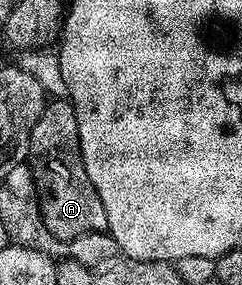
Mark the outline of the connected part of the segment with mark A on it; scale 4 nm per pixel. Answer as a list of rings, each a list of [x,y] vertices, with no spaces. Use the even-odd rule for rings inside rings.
[[[48,99],[41,118],[37,118],[37,126],[33,126],[26,163],[31,166],[39,195],[39,213],[49,234],[59,240],[72,240],[81,234],[107,231],[105,206],[101,206],[101,198],[85,170],[77,114],[70,100]]]

